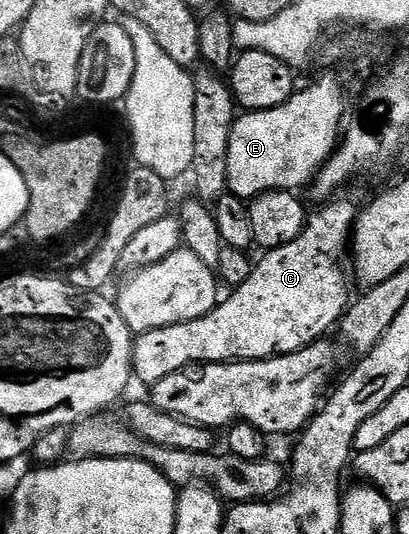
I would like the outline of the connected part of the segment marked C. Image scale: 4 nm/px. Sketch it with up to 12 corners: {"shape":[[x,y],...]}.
{"shape":[[351,199],[311,211],[205,317],[140,331],[136,380],[272,359],[349,306]]}

